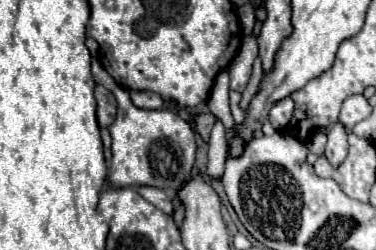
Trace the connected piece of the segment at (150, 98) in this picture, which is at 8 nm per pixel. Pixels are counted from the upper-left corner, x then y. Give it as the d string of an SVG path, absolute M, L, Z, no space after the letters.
M131 90L131 92L129 92L129 96L131 96L131 102L133 102L137 108L157 110L157 108L161 108L161 106L163 106L161 96L159 96L159 94L155 94L155 92L147 92L147 90L143 90L143 92L139 92L139 90Z

